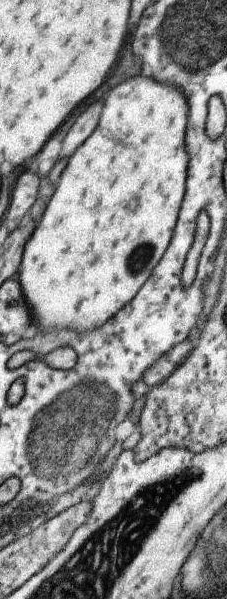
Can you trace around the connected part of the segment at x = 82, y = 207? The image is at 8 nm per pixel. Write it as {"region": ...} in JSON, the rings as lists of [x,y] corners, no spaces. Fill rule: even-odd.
{"region":[[[143,72],[140,77],[126,79],[108,91],[108,95],[104,97],[100,123],[98,123],[96,131],[92,133],[92,137],[68,158],[68,165],[55,184],[55,191],[46,207],[45,215],[37,225],[31,239],[26,243],[19,273],[16,276],[26,302],[31,306],[33,324],[46,329],[44,331],[38,329],[39,333],[45,334],[52,330],[64,329],[75,330],[78,333],[97,329],[105,325],[106,321],[116,315],[122,307],[125,307],[150,278],[154,267],[160,262],[169,247],[184,200],[186,181],[189,177],[188,123],[189,99],[181,88],[171,85],[169,82],[159,82],[156,78],[149,77]]]}

